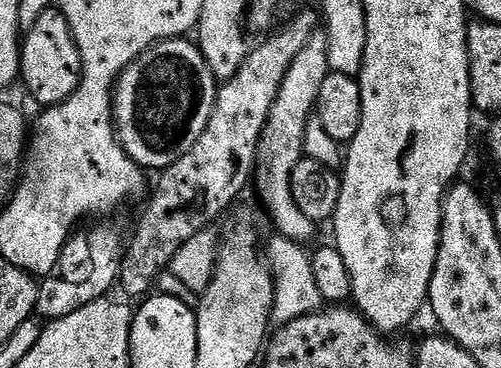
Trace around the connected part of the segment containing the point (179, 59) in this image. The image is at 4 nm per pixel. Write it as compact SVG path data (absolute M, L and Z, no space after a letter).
M190 39L160 41L142 53L129 65L114 87L114 136L133 161L147 171L161 171L176 163L204 135L212 115L214 100L218 97L219 82L208 67L197 44Z

